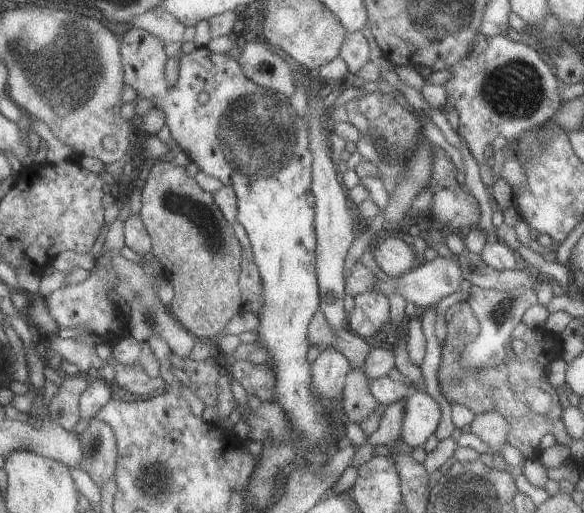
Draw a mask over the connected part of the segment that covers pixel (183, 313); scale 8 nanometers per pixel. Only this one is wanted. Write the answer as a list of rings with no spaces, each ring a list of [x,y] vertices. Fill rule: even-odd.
[[[158,163],[152,167],[142,189],[139,213],[153,239],[153,254],[163,263],[167,277],[175,287],[175,296],[168,305],[169,311],[198,339],[217,336],[244,310],[239,279],[243,271],[243,247],[233,223],[225,219],[216,203],[215,194],[204,191],[195,177],[186,175],[184,166]]]

